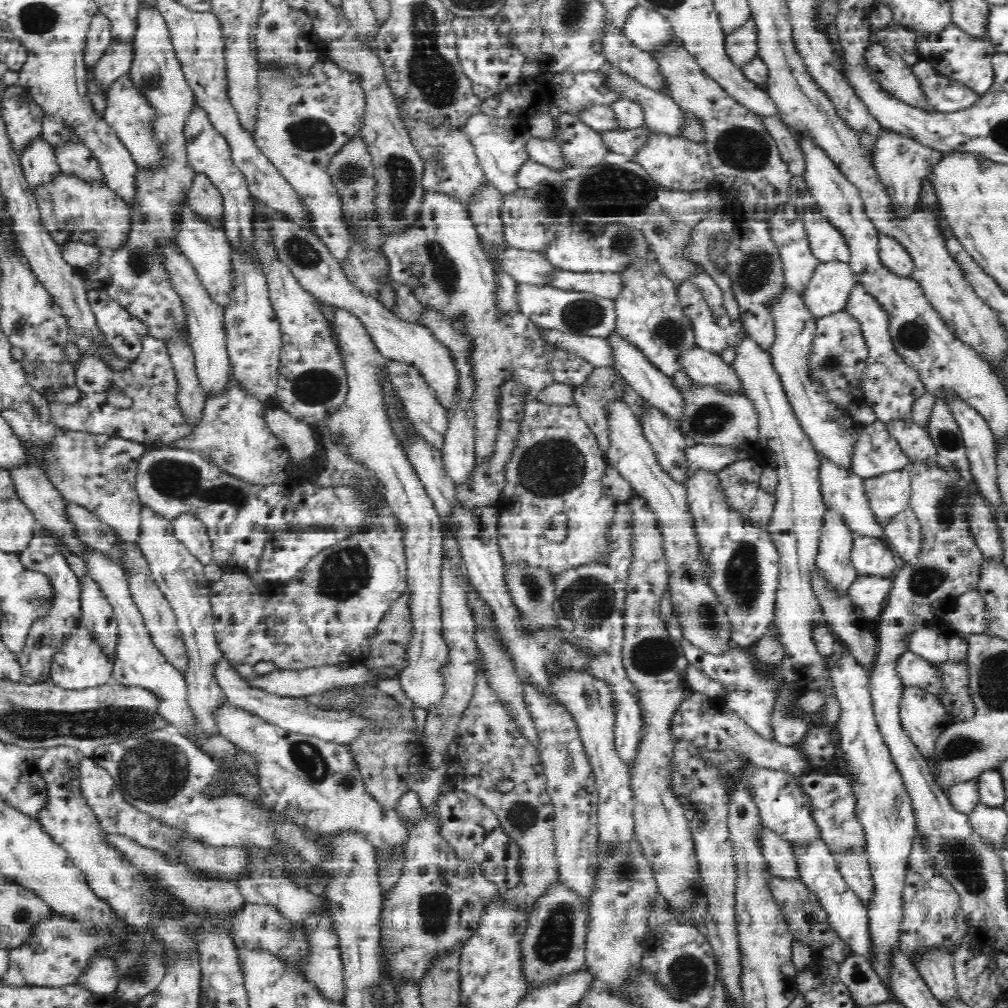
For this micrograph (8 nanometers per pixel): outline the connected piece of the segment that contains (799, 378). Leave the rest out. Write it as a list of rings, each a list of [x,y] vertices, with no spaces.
[[[786,289],[773,306],[773,315],[776,319],[776,332],[769,352],[801,427],[811,438],[821,459],[836,464],[840,469],[852,470],[853,452],[859,442],[862,425],[853,419],[847,409],[831,400],[825,386],[812,374],[809,362],[817,331],[815,316],[804,300],[794,295],[790,289]]]

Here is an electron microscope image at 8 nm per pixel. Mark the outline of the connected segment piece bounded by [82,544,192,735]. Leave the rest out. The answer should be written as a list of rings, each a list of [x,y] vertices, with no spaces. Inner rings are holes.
[[[83,544],[82,558],[86,561],[86,566],[89,568],[88,576],[97,583],[101,592],[112,606],[112,609],[114,609],[114,616],[119,627],[117,655],[116,660],[113,662],[113,681],[123,684],[137,684],[138,686],[150,688],[154,692],[158,692],[160,696],[163,696],[159,706],[159,712],[161,712],[161,715],[168,722],[175,725],[180,733],[183,735],[186,734],[186,728],[188,728],[188,724],[190,724],[190,720],[192,720],[192,715],[190,715],[190,709],[188,709],[188,705],[186,705],[187,684],[184,673],[179,668],[176,668],[171,662],[168,662],[163,655],[163,652],[155,645],[151,634],[148,632],[148,629],[146,629],[143,615],[139,612],[134,599],[131,597],[124,569],[118,561],[112,559],[112,556],[106,555],[90,545]]]

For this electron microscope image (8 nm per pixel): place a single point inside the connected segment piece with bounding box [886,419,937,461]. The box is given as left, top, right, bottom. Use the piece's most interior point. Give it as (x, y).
(916, 441)

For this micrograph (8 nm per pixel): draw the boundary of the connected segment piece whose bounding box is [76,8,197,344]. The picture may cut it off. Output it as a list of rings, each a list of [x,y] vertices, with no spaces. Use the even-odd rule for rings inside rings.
[[[140,9],[140,26],[133,47],[133,62],[128,76],[136,91],[154,111],[153,138],[160,158],[156,164],[136,164],[134,196],[128,203],[126,240],[116,248],[100,246],[100,256],[77,269],[76,275],[84,280],[87,293],[106,292],[110,299],[140,320],[152,338],[166,344],[172,341],[188,343],[187,309],[183,297],[176,292],[165,256],[172,249],[180,251],[177,238],[181,214],[197,175],[187,157],[189,143],[186,141],[187,120],[197,108],[197,100],[178,61],[166,22],[157,10],[147,12]]]

